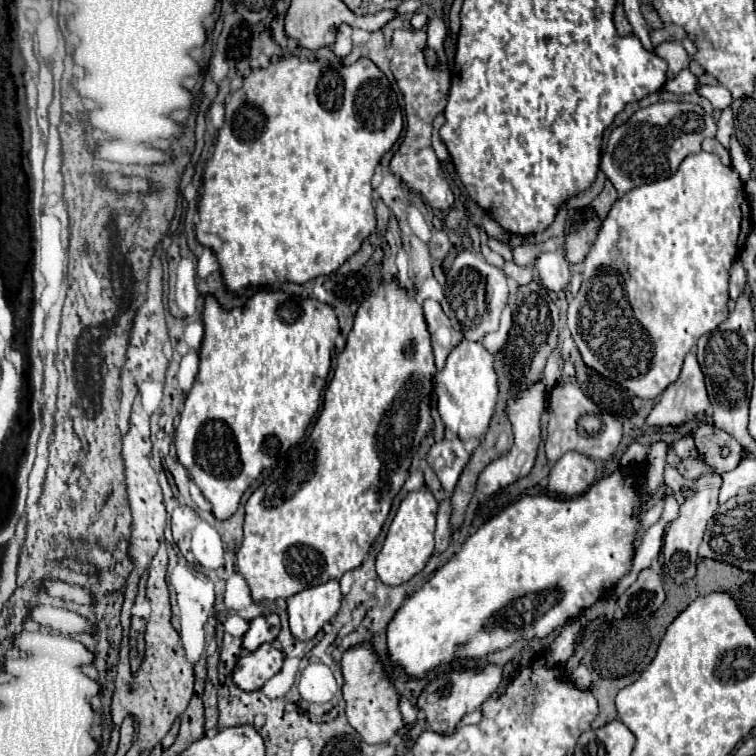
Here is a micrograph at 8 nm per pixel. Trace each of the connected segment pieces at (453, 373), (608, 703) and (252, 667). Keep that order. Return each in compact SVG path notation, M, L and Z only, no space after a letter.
M461 341L447 357L443 371L435 373L435 395L437 409L445 423L444 439L459 437L461 441L479 439L485 435L489 421L497 407L497 375L493 369L493 355L483 347L483 343Z
M597 679L591 685L591 693L599 701L599 715L593 721L593 729L603 727L605 723L617 719L617 709L615 709L615 695L623 689L621 679Z
M271 643L261 645L257 651L243 653L233 669L233 681L243 691L257 691L269 681L273 675L277 675L283 667L285 655L281 655L279 649L275 649Z

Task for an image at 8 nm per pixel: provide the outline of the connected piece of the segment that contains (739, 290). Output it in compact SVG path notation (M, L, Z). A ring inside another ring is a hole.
M737 259L737 261L733 263L733 267L731 267L731 279L729 279L729 297L731 297L733 301L737 301L737 299L743 295L745 287L747 287L747 275L745 275L745 269L743 269L741 261Z

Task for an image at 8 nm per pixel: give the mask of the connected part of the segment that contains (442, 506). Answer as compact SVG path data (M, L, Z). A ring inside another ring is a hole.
M449 499L439 503L439 511L437 511L437 531L435 531L435 553L443 553L449 547L451 541L451 525L449 525L449 517L451 517L451 505Z

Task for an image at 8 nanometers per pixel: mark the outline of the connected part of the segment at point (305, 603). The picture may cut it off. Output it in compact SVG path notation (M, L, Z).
M335 579L311 589L303 589L289 597L287 613L293 637L299 641L313 639L321 627L339 611L341 599L339 581Z

